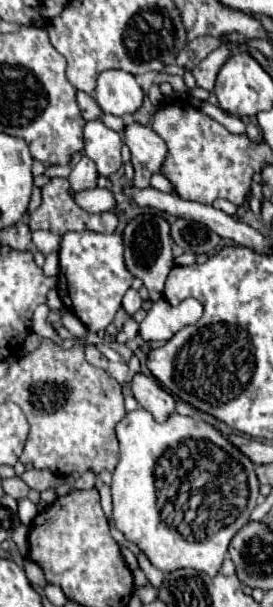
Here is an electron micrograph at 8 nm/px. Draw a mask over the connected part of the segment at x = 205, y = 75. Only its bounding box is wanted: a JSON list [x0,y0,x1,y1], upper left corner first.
[191,45,231,91]

